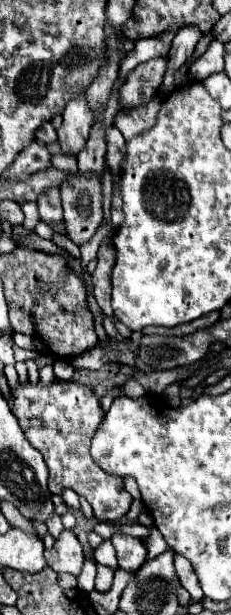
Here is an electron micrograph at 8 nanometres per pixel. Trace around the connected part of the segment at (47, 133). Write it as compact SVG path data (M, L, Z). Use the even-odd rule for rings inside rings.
M50 121L42 123L42 127L36 131L36 139L44 141L44 143L54 143L56 141L56 129L52 127Z

